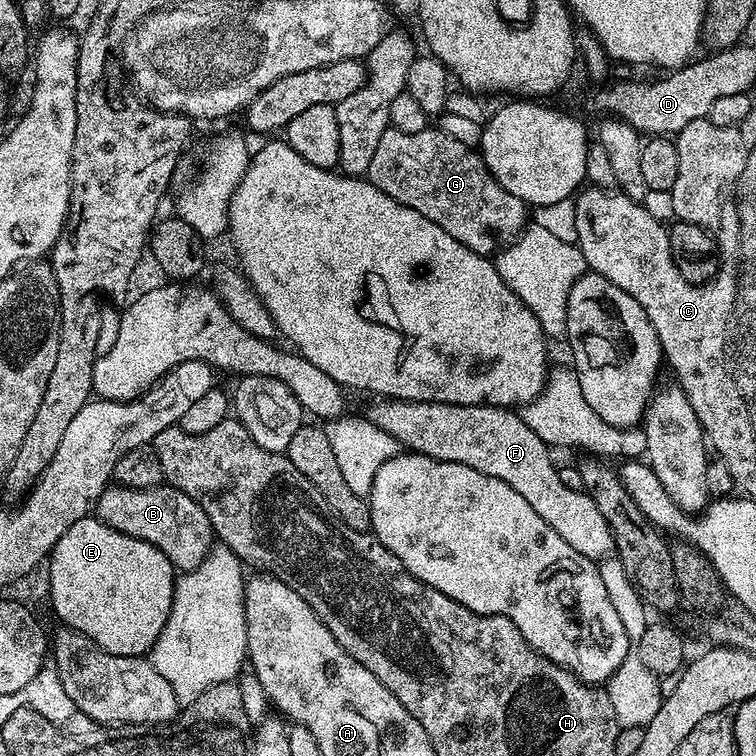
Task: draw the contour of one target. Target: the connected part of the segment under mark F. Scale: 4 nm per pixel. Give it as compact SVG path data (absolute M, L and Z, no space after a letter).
M376 398L371 401L373 404L366 411L366 418L370 422L374 422L374 426L378 426L378 430L386 430L386 434L390 434L390 438L394 438L405 449L418 452L421 456L429 456L430 458L438 458L446 462L458 462L470 466L474 470L478 470L482 474L486 474L490 478L498 478L502 482L506 482L510 486L510 490L518 490L518 494L522 494L522 498L526 498L526 502L530 502L530 506L534 506L534 510L538 514L538 518L542 518L549 526L558 534L562 534L569 546L574 546L574 550L578 550L578 554L582 554L586 558L594 561L601 561L611 557L614 552L612 542L612 531L606 522L606 518L602 518L598 506L594 506L594 502L589 498L585 491L570 490L566 486L562 486L562 478L560 477L560 468L558 464L552 461L549 445L542 442L542 438L538 438L538 434L534 434L534 430L530 430L530 426L526 426L523 415L519 411L512 408L495 408L494 406L486 406L485 404L475 404L474 406L458 406L457 404L439 404L438 402L414 402L413 400L389 400L387 398Z

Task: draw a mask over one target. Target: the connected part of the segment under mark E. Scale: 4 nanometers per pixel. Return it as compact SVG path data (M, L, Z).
M89 514L58 538L47 568L48 592L61 625L81 632L95 647L115 656L151 653L166 618L170 618L178 579L170 558L158 546L130 538Z

